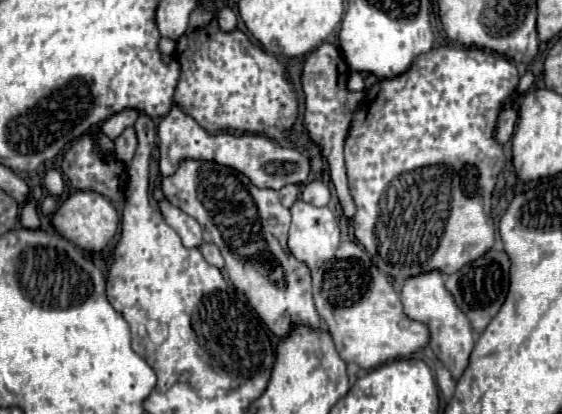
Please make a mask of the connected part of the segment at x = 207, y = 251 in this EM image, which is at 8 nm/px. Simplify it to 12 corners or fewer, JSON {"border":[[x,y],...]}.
{"border":[[201,244],[203,258],[211,266],[223,268],[223,256],[213,244]]}

